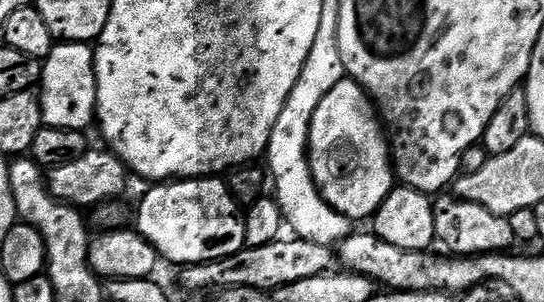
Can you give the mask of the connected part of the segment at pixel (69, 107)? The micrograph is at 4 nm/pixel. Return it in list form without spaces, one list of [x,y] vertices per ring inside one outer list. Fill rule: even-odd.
[[[54,43],[51,54],[41,66],[41,83],[39,99],[41,102],[41,119],[44,127],[59,130],[75,130],[85,132],[94,127],[97,118],[97,79],[95,78],[94,49],[89,44]]]

